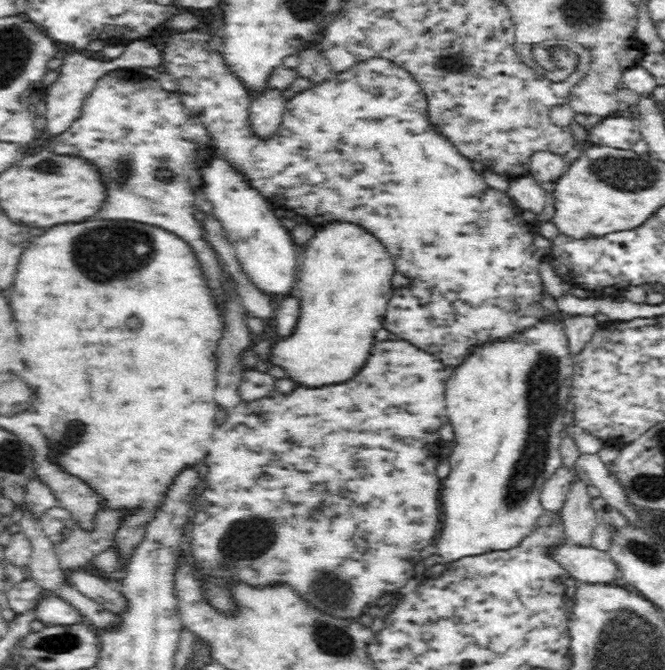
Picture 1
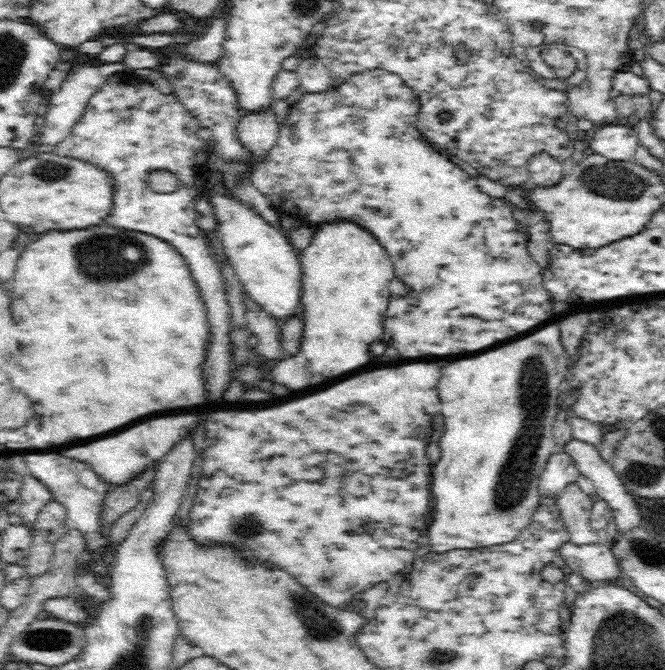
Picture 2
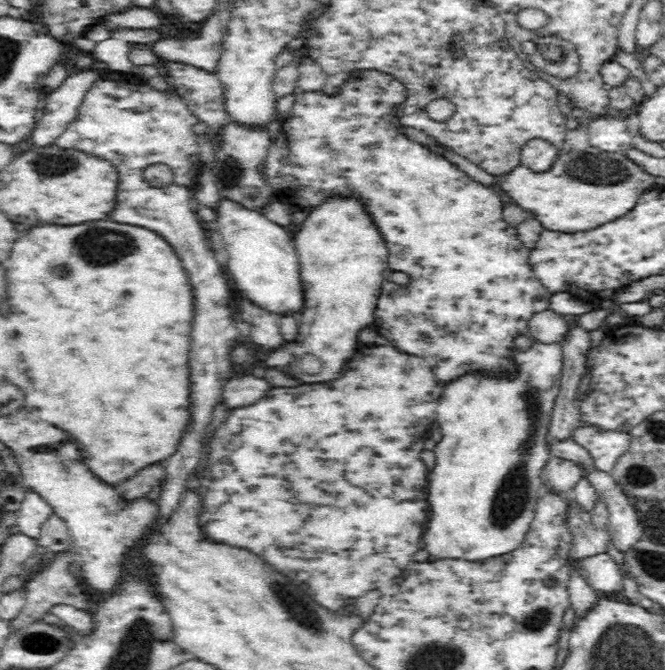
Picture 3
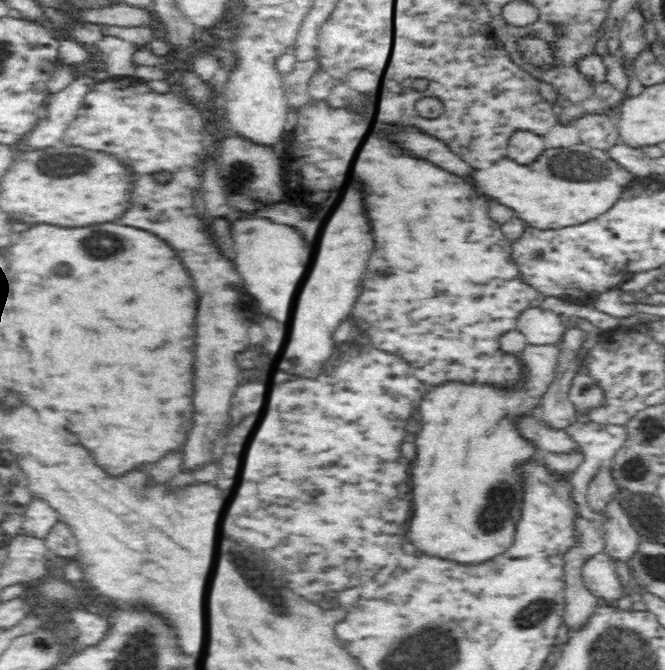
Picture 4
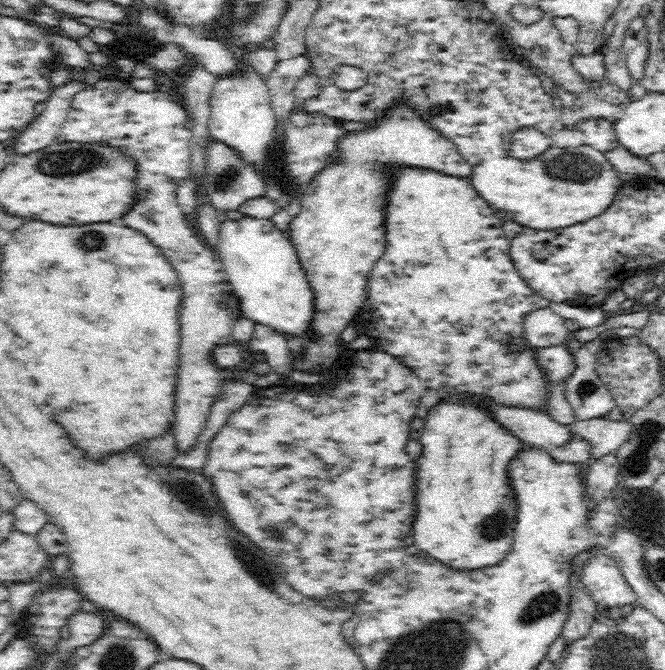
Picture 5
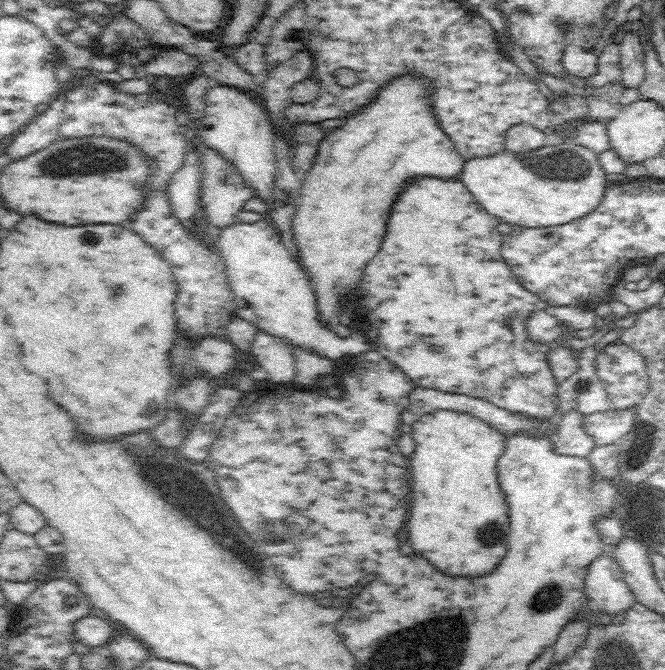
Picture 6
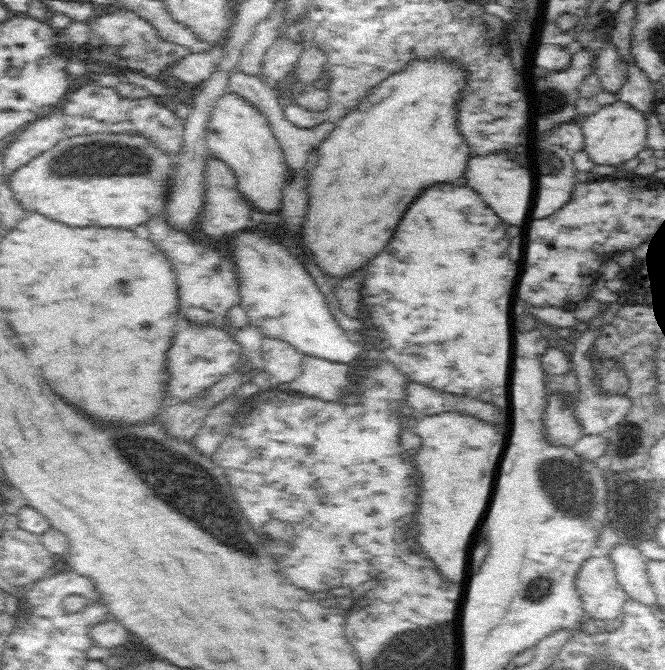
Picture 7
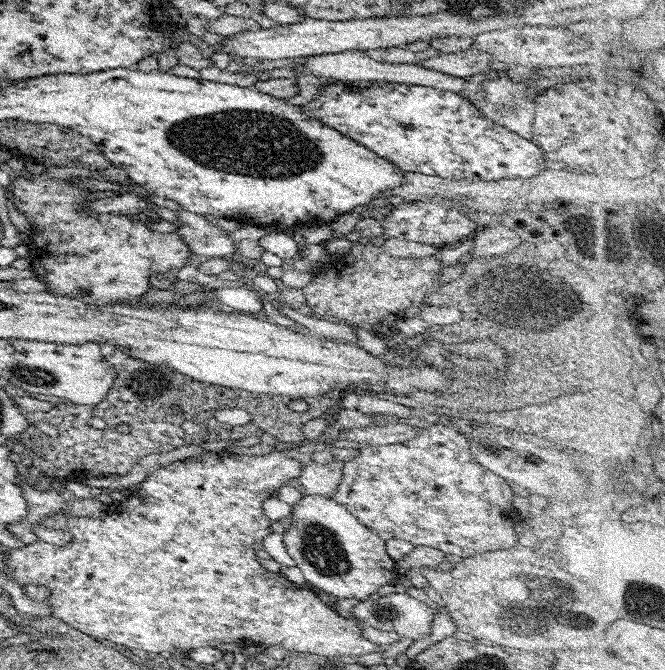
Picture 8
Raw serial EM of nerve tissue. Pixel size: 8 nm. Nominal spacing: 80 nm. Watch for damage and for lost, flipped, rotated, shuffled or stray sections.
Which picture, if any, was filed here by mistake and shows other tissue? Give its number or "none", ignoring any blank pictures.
8

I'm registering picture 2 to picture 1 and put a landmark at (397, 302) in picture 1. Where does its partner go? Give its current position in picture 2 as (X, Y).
(400, 313)

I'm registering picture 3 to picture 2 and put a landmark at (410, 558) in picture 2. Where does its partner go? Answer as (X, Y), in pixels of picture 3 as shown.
(412, 566)

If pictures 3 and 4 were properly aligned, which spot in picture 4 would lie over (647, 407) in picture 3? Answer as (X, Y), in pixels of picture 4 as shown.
(644, 406)

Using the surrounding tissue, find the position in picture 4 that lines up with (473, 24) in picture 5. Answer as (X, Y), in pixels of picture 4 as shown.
(465, 22)

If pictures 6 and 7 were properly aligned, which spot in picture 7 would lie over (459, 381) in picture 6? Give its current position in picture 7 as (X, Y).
(472, 383)

